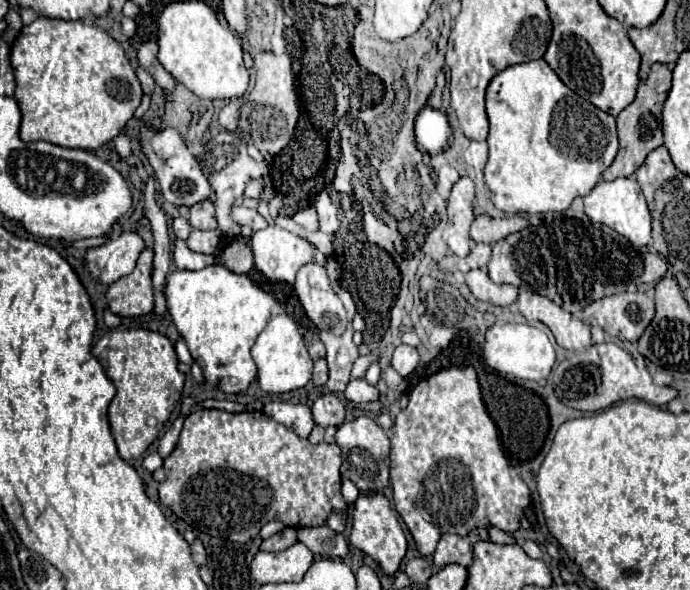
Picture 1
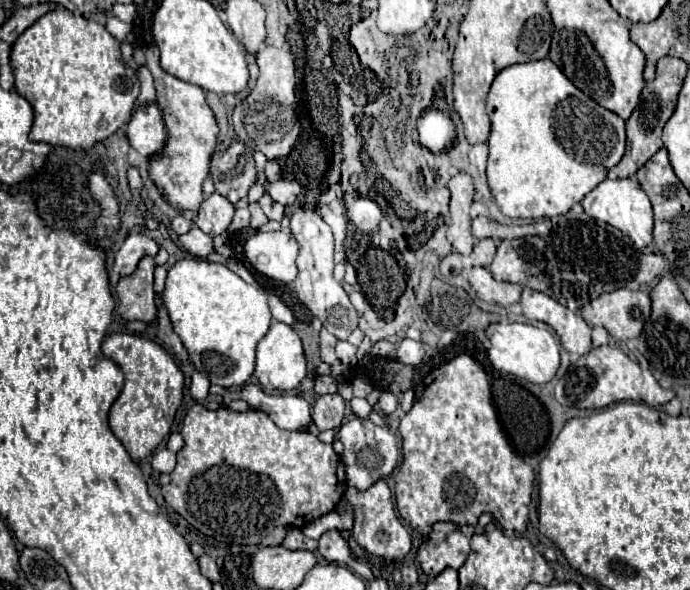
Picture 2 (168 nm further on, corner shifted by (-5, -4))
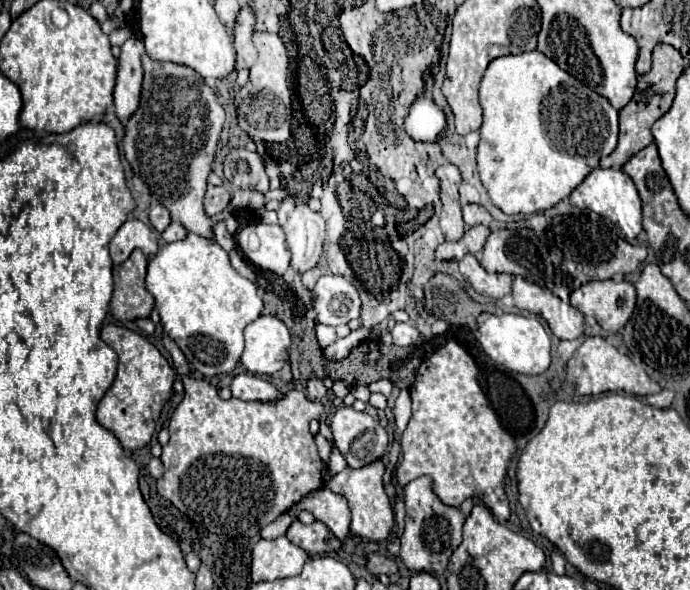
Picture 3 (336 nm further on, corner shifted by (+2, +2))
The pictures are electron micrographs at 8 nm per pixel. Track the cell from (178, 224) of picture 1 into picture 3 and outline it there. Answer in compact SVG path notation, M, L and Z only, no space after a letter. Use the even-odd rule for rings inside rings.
M154 205L152 211L150 211L150 223L154 225L154 229L158 233L162 233L168 225L170 225L170 211L164 207L164 205Z

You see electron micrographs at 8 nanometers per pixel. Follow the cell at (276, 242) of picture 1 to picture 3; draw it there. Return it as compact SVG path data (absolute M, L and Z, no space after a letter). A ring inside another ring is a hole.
M254 223L246 225L236 235L242 253L260 269L284 275L290 265L290 253L286 249L286 237L280 225Z

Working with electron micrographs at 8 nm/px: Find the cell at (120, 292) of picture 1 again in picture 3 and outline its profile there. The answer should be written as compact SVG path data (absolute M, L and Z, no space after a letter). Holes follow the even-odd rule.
M140 249L132 251L122 265L114 267L114 293L110 301L110 313L114 319L134 321L150 315L154 299L144 285L146 267L148 257Z

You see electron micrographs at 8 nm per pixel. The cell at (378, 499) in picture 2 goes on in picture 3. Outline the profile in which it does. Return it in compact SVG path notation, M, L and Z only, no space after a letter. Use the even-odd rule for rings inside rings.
M374 461L362 469L350 469L346 467L342 473L334 475L328 481L328 489L332 489L334 493L340 493L346 501L348 507L352 511L352 525L350 525L350 533L360 537L362 543L378 543L390 537L390 531L394 527L394 513L392 513L392 505L388 495L384 493L384 485L382 485L382 475L384 475L384 465L382 461Z

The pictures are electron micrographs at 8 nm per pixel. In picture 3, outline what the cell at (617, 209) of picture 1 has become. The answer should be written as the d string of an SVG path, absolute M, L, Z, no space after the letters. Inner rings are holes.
M594 169L574 193L570 193L570 203L580 209L590 209L606 219L610 219L618 229L624 233L628 241L636 241L638 233L642 231L642 203L640 195L632 183L632 179L622 169Z

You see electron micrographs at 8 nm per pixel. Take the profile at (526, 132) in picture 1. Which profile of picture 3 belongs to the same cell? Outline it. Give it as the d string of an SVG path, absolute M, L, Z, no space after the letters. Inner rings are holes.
M540 51L506 55L494 59L480 83L480 105L484 123L480 127L478 171L496 207L504 213L536 213L554 207L568 197L598 167L600 159L616 149L618 111L578 79L562 71Z

